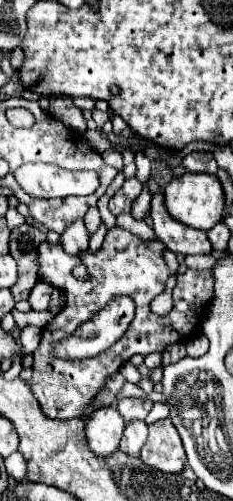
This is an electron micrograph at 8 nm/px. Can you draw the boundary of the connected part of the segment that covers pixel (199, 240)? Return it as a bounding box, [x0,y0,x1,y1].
[152,193,212,255]

